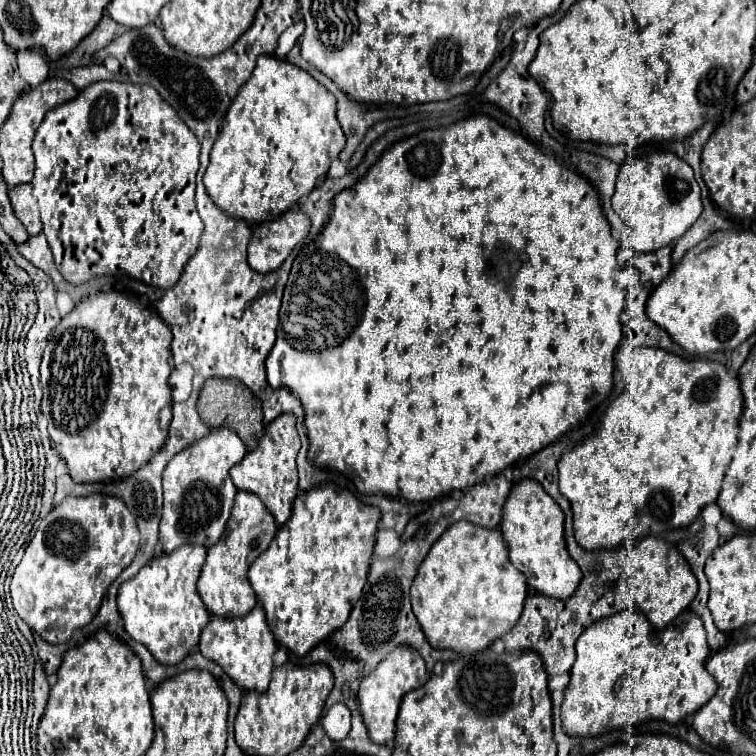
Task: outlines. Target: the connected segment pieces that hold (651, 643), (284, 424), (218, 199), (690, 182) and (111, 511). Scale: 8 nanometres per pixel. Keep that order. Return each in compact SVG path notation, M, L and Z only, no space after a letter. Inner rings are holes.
M625 609L599 623L591 625L575 645L577 657L571 667L571 681L565 689L561 707L563 731L571 737L595 737L611 730L631 730L636 723L667 721L679 723L687 715L703 707L717 691L715 679L705 671L709 645L705 641L705 627L699 615L683 611L665 629L657 629L643 613Z
M291 413L279 415L275 421L271 421L265 429L265 435L257 449L247 453L241 463L231 467L229 475L237 489L255 493L263 505L273 513L277 525L283 525L291 517L291 507L297 497L297 465L295 457L299 453L301 441L295 429L295 417Z
M261 55L253 75L239 89L223 119L221 133L211 149L211 165L205 171L203 183L207 195L223 213L247 223L263 223L267 219L277 219L303 195L315 189L327 177L331 161L339 157L343 147L345 135L335 117L335 97L307 71L275 55Z
M655 151L647 157L635 158L621 165L621 173L617 177L617 189L613 195L613 211L635 231L651 233L651 251L671 245L677 241L695 219L701 215L701 189L693 177L693 169L675 153Z
M89 495L67 497L61 505L39 523L31 543L27 545L21 563L17 565L11 581L11 599L17 615L47 643L65 643L75 631L83 629L97 615L107 587L121 575L121 571L133 561L139 547L139 529L135 517L117 497Z

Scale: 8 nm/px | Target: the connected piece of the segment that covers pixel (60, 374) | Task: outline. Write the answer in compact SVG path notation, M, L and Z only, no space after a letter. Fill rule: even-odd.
M99 291L91 297L87 297L67 317L63 317L61 323L55 327L53 337L49 339L45 353L43 353L43 361L41 361L41 379L43 379L43 409L41 409L41 413L47 419L47 429L49 429L49 435L53 439L57 453L67 461L69 475L77 483L97 483L97 481L113 481L113 479L131 477L141 465L145 465L165 445L167 433L169 433L169 423L171 423L171 405L173 405L171 385L169 385L169 375L173 369L171 367L171 339L173 339L171 329L167 327L167 323L163 323L163 319L159 319L159 315L155 315L155 311L145 307L141 301L131 299L117 291L109 291L109 293ZM165 407L167 407L167 417L161 417L161 411Z

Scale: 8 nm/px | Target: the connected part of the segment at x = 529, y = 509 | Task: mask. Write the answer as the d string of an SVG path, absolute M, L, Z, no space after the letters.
M521 479L513 485L503 505L501 533L513 567L525 575L531 589L555 599L569 599L575 593L581 581L581 571L565 547L563 511L551 499L551 495L547 495L543 487L535 483L535 479Z

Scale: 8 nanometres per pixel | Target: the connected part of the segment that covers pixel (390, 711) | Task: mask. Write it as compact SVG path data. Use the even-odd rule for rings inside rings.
M395 647L367 677L361 679L357 699L359 699L359 709L361 709L363 721L367 725L367 731L371 735L373 743L387 745L389 741L393 741L395 721L397 721L397 713L401 707L403 695L409 693L411 689L421 687L425 681L427 681L425 661L411 647Z

